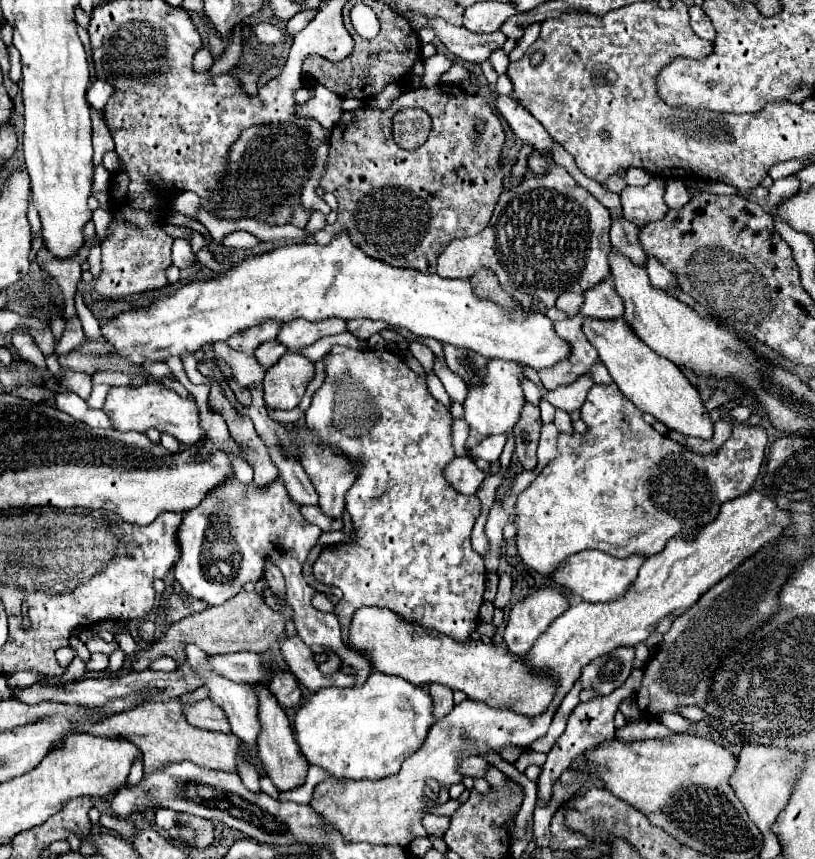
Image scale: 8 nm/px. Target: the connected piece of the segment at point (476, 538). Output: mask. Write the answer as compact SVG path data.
M482 512L474 524L474 530L472 530L472 548L478 552L478 554L484 554L486 548L488 548L488 542L486 542L486 536L484 536L484 524L486 524L488 516L486 512Z

